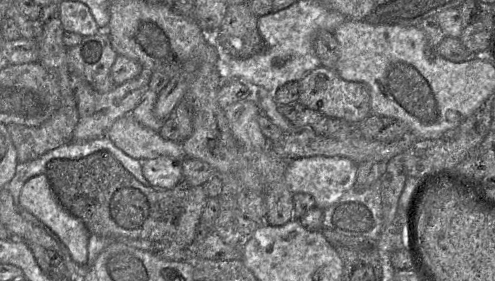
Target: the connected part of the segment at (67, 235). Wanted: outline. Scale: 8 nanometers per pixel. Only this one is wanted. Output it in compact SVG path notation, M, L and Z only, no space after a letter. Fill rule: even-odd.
M45 174L34 176L23 185L19 202L21 207L36 216L58 235L63 244L67 247L73 261L80 265L87 263L90 233L79 218L75 217L59 203L51 190Z

